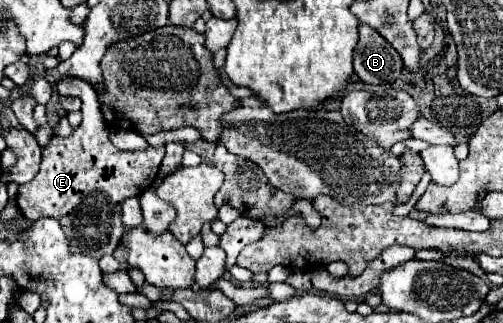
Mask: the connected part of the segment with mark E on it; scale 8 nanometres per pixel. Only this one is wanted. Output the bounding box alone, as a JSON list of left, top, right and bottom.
[16,77,164,259]

